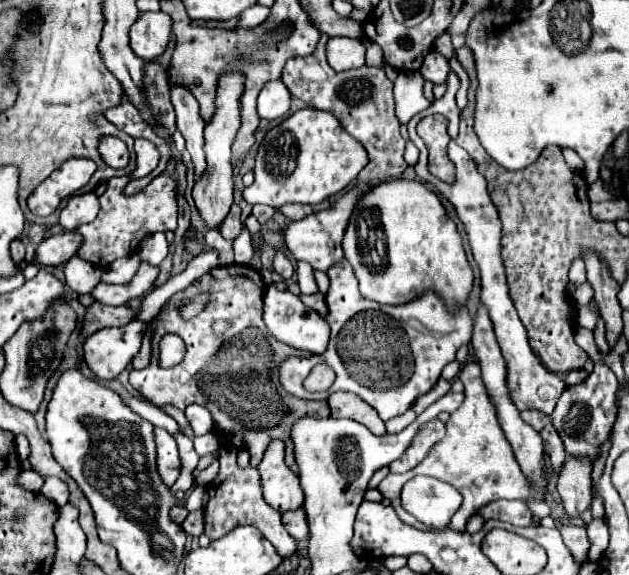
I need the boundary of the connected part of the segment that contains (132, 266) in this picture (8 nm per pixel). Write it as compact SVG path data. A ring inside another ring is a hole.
M137 253L127 255L123 259L113 261L101 275L101 281L105 283L127 284L137 272L141 259Z

